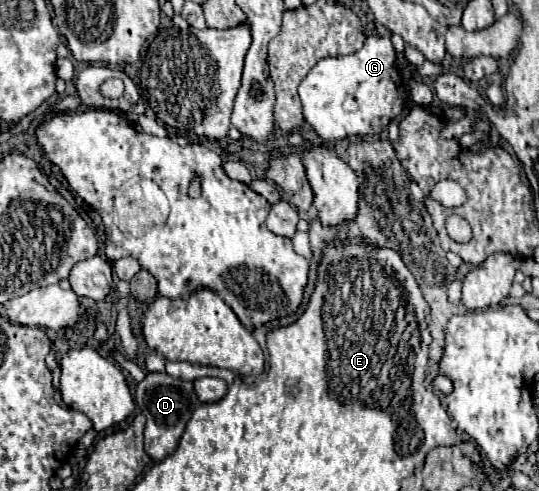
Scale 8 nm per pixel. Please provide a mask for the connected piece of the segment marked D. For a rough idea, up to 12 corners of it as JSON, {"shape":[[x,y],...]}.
{"shape":[[147,374],[135,402],[145,452],[175,452],[199,406],[191,382]]}

